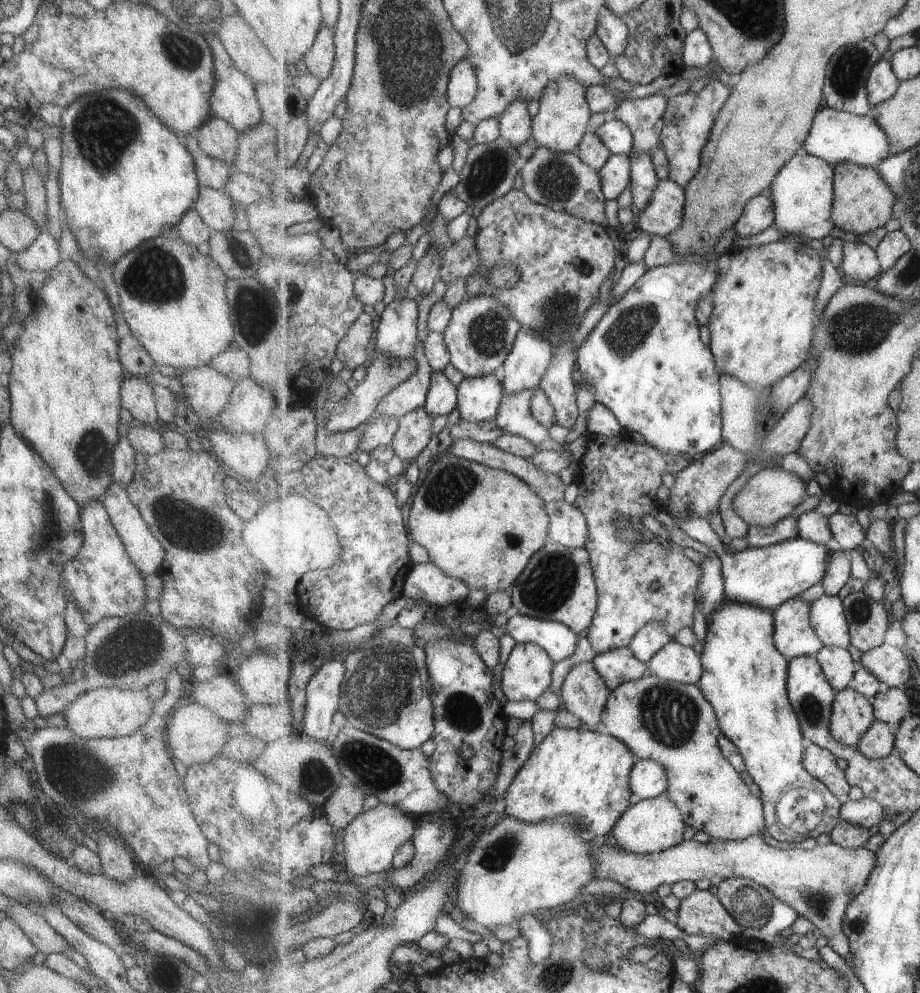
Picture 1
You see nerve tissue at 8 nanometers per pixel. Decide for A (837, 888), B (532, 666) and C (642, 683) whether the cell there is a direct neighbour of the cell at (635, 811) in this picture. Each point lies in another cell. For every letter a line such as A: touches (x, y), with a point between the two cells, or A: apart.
A: touches (650, 852)
B: apart
C: touches (678, 807)

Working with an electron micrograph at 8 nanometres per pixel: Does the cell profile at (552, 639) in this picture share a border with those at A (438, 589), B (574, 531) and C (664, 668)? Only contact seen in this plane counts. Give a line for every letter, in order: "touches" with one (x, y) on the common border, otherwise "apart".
A: apart
B: apart
C: apart

